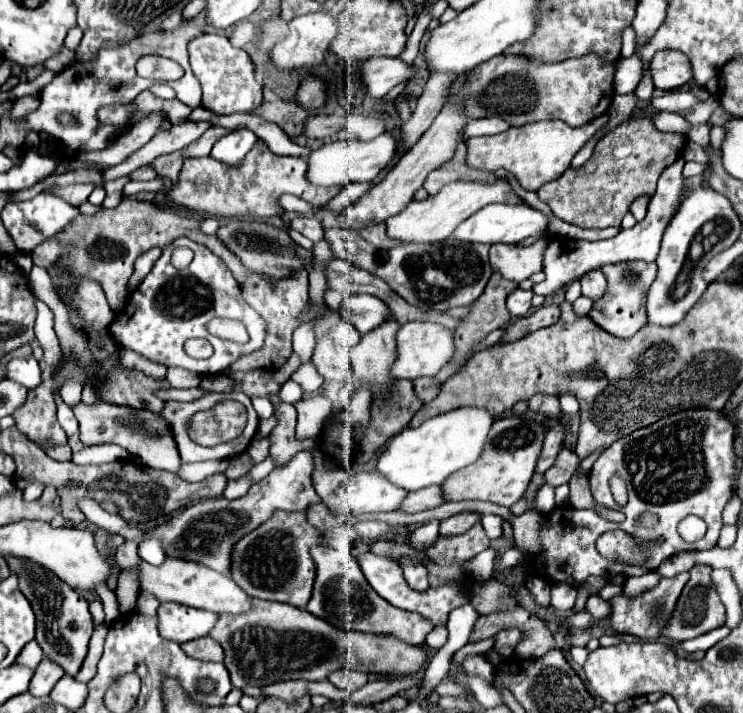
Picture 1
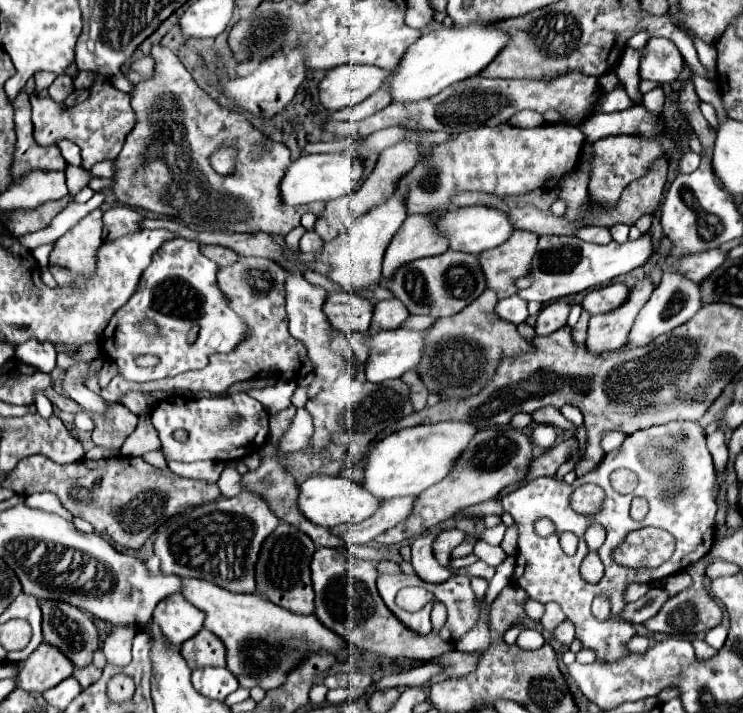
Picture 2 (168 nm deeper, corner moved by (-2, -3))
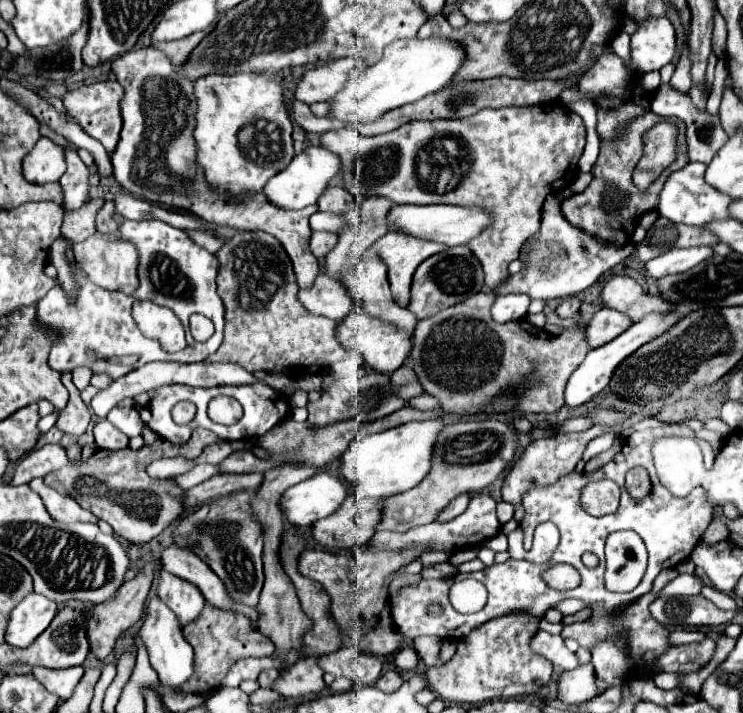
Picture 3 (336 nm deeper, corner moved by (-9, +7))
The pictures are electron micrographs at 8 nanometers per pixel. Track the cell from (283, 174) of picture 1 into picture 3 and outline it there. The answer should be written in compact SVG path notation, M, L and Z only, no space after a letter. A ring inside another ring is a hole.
M153 46L125 52L123 56L113 60L111 70L125 90L125 98L121 102L123 132L111 156L115 182L143 200L183 208L209 224L231 226L237 230L263 230L273 234L283 244L293 262L299 288L311 286L315 276L319 274L319 264L309 250L309 216L317 212L317 206L307 206L303 210L291 212L281 210L269 204L263 192L253 194L241 204L225 202L223 198L219 200L219 196L215 196L215 190L205 184L203 172L193 166L193 114L197 106L197 100L193 96L193 82L181 78L169 58Z

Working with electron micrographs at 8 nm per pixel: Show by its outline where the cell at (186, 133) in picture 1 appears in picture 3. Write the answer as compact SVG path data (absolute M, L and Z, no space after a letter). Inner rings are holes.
M41 136L35 148L23 158L23 176L33 184L57 182L65 172L63 150L47 136Z

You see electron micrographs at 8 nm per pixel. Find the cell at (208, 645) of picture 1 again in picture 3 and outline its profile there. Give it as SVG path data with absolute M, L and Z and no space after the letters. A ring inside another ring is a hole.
M205 604L201 616L197 616L191 624L183 628L183 634L187 642L193 646L195 652L195 668L191 674L191 680L179 688L181 692L193 692L193 694L209 694L215 688L221 686L223 676L227 674L227 668L243 658L263 658L275 654L275 644L259 632L251 620L247 620L243 614L227 612L223 608L215 608L211 604Z

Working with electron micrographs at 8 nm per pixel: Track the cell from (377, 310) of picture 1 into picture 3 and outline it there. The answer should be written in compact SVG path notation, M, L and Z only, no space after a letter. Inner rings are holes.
M323 272L315 278L315 284L311 288L299 290L297 298L301 306L307 308L307 312L331 320L343 320L349 312L355 310L355 302L351 300L347 288Z

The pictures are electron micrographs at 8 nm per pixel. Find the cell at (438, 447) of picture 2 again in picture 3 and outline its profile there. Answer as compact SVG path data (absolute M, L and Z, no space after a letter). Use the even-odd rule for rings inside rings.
M425 420L389 428L379 434L355 438L347 452L341 454L337 474L345 478L345 482L355 486L355 490L363 498L387 498L405 492L417 486L427 476L431 466L433 444L441 428L441 420Z

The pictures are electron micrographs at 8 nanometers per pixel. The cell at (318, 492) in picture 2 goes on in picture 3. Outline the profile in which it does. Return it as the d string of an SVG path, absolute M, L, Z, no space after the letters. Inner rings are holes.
M321 472L287 488L279 498L279 506L291 526L309 528L315 520L331 516L347 494L349 488L339 476Z

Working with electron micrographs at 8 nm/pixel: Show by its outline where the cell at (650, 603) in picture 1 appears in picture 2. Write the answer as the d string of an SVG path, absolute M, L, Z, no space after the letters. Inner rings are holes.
M680 572L680 574L672 574L672 576L668 576L668 582L666 582L666 592L668 592L668 596L672 598L672 596L676 596L678 592L682 592L684 588L688 588L692 584L692 578L686 574L686 572Z

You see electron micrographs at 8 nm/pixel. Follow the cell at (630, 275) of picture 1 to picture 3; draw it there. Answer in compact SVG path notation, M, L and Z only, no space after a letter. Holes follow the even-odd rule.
M609 308L597 310L585 326L585 336L587 336L589 348L593 350L593 348L599 348L599 346L611 342L613 338L623 334L631 324L633 324L631 318L623 316L617 310L609 310Z

